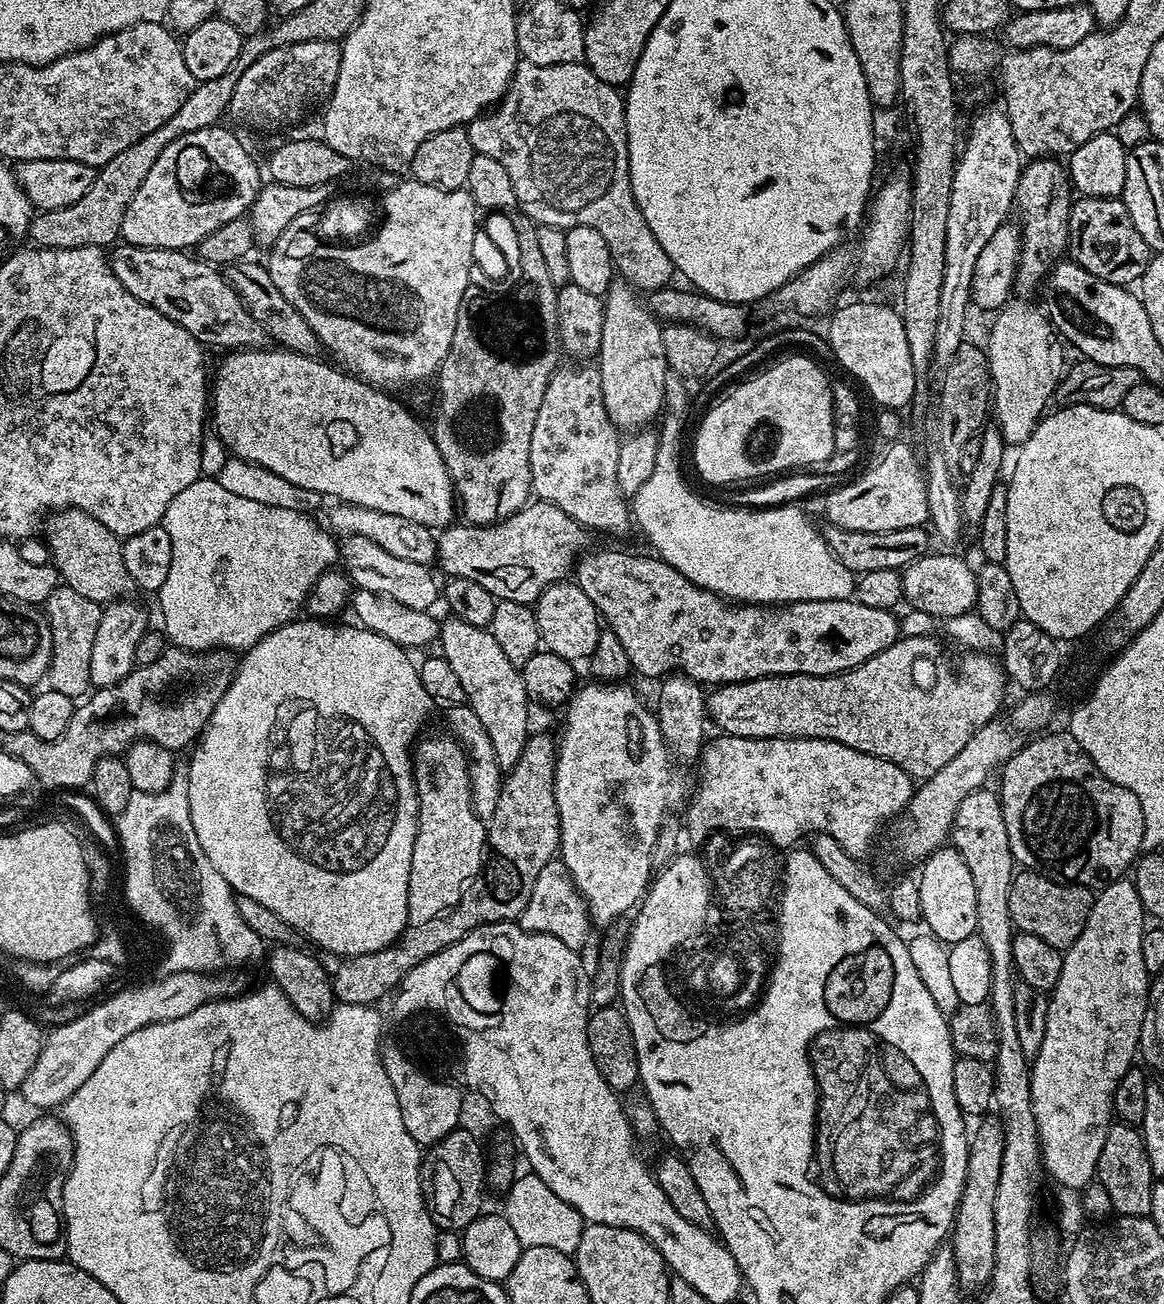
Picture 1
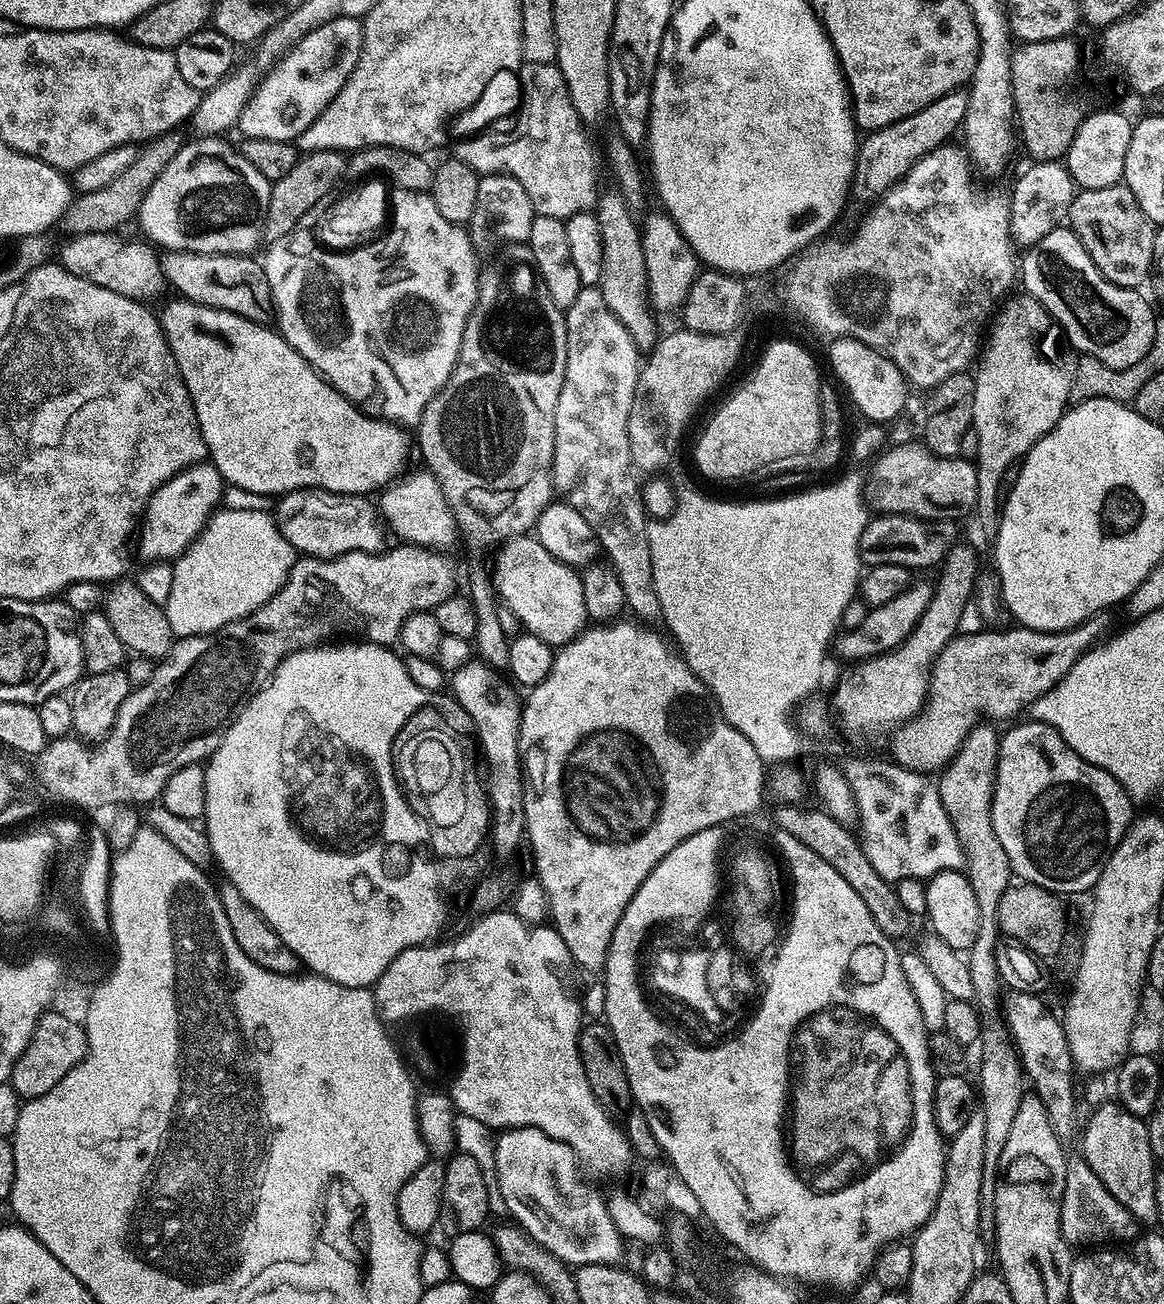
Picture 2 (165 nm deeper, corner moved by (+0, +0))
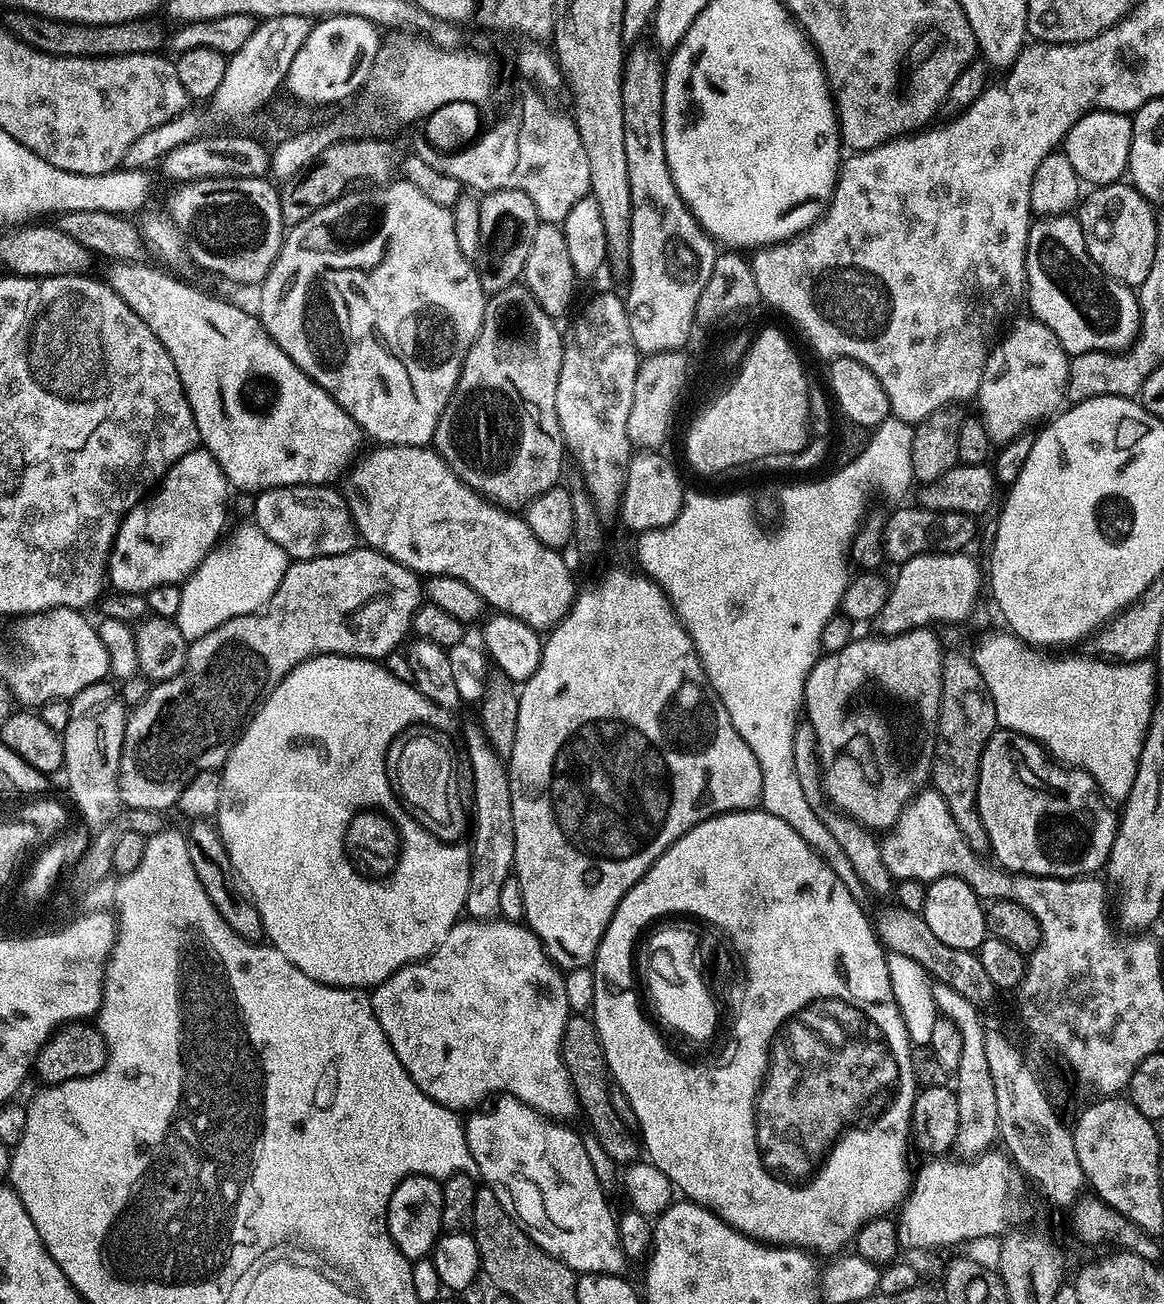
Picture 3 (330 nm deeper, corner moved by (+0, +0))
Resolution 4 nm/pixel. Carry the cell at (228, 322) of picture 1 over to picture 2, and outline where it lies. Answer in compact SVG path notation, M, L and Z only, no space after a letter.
M99 232L65 239L65 244L58 248L58 263L70 270L70 274L78 274L78 278L94 282L94 286L114 290L114 294L122 294L131 300L153 302L159 298L162 285L161 257L151 243L143 239L127 240L120 235L124 234Z

